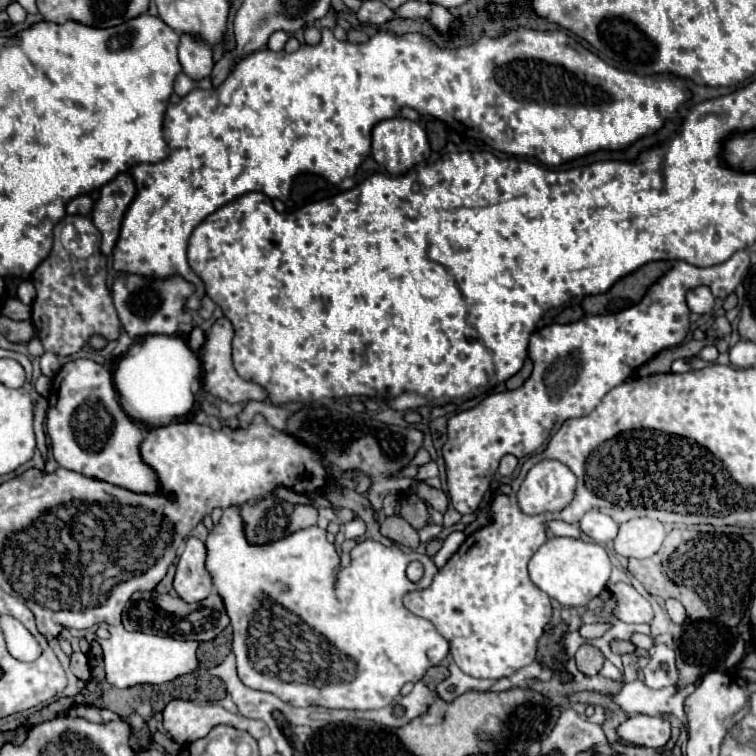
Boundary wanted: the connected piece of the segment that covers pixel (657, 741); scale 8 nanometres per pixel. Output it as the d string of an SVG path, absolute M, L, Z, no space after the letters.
M636 714L616 728L620 742L646 748L662 748L670 738L670 722L662 716Z

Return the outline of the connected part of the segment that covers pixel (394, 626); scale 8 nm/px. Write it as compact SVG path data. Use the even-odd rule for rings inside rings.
M230 506L224 510L220 522L216 526L212 526L208 530L208 538L206 538L206 550L208 550L208 564L206 570L212 576L212 582L224 602L226 614L230 618L230 624L234 628L234 638L232 638L232 652L236 656L236 664L238 664L238 676L242 676L242 682L250 688L258 688L264 692L274 692L280 700L292 704L292 706L324 706L324 708L346 708L346 710L374 710L374 708L384 708L388 706L398 694L400 688L406 682L418 682L422 680L424 672L432 666L432 650L434 650L434 666L440 664L448 652L450 652L450 644L444 636L438 634L438 630L434 628L432 622L414 616L412 612L408 612L402 604L402 596L406 592L412 590L424 590L430 586L434 574L438 572L438 568L434 566L432 558L428 558L426 554L418 554L418 552L402 552L398 546L382 546L380 542L374 540L362 540L360 544L354 546L352 550L352 562L350 566L342 567L338 572L338 576L334 578L334 570L340 564L338 552L334 550L334 546L326 540L326 530L318 528L318 526L310 526L310 528L302 528L296 530L294 534L288 534L280 540L274 540L272 544L252 544L246 540L246 532L244 532L244 520L240 516L238 506ZM410 560L420 560L426 568L424 578L420 580L420 584L410 584L410 580L406 580L406 566Z

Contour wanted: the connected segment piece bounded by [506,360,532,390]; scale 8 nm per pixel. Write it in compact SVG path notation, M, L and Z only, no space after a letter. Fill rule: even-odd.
M530 360L524 364L524 368L516 374L516 376L512 376L508 382L506 382L506 388L508 390L514 390L514 388L520 388L528 378L530 378L530 374L532 374L532 364L530 364Z

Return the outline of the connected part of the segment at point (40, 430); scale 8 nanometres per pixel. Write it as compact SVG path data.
M38 396L36 406L34 406L34 432L36 432L36 440L38 440L38 450L42 452L44 462L48 462L48 454L46 454L46 434L44 434L44 418L46 418L46 410L48 410L46 398Z

